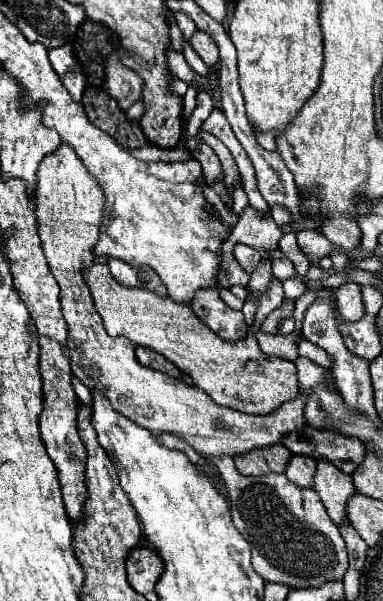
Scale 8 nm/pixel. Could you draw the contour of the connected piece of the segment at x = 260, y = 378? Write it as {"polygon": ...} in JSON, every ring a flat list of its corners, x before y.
{"polygon":[[93,263,83,271,83,279,93,295,95,307,103,319,103,325,113,337,127,337,133,345,145,345,171,363,175,363,183,373,187,373,193,383,203,389,217,405,239,409,243,413,267,415,285,401,299,395,297,371,291,361,265,355,255,341,255,331,259,331,265,317,281,307,283,287,281,281,273,279,269,289,259,301,255,313,255,323,249,327,245,339,227,343,219,339,189,307,173,303,169,297,161,297,147,289,129,289,115,281,109,267,103,263]]}

